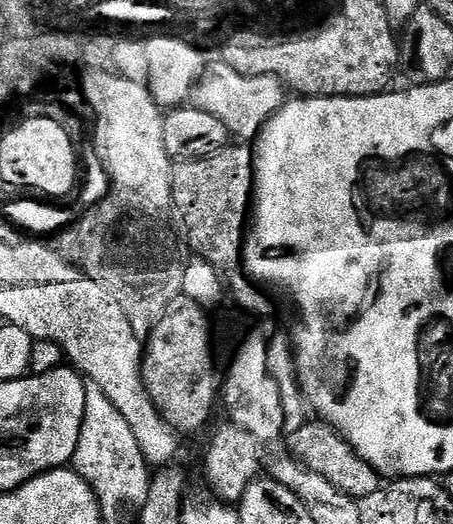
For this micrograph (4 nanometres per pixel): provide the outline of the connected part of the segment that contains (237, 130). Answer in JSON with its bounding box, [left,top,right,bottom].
[192,59,284,139]

